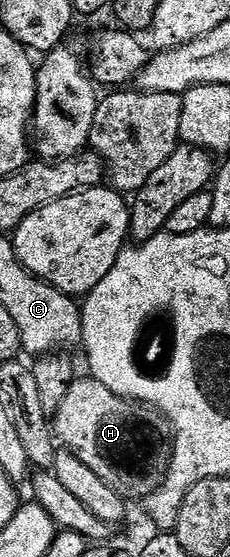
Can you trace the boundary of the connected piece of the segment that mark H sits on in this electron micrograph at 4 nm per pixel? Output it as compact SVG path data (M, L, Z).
M77 378L71 383L65 402L61 402L53 417L54 435L58 443L81 458L109 490L117 490L128 502L146 501L167 477L173 447L170 423L158 408L118 396L97 379L86 379Z

